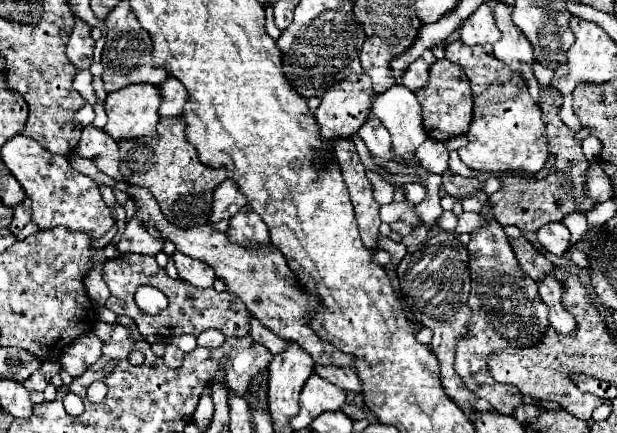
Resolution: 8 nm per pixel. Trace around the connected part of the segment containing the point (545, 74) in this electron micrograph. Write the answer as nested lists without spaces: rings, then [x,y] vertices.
[[[535,59],[535,63],[533,63],[533,75],[537,77],[537,81],[543,85],[547,85],[551,91],[555,91],[553,87],[551,87],[551,77],[553,77],[553,71],[551,69],[547,69],[547,67],[541,67],[541,63],[537,63],[537,59]]]

